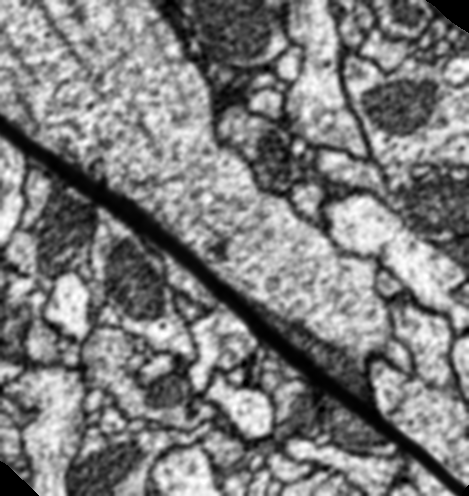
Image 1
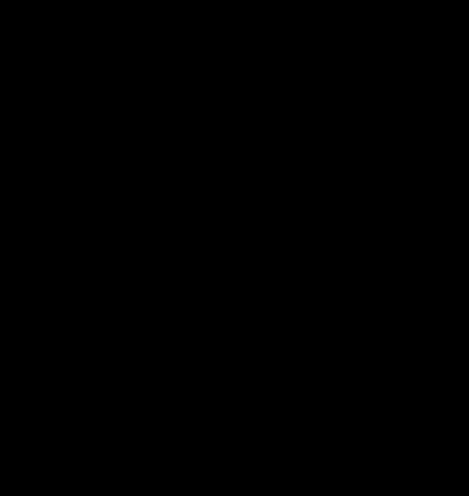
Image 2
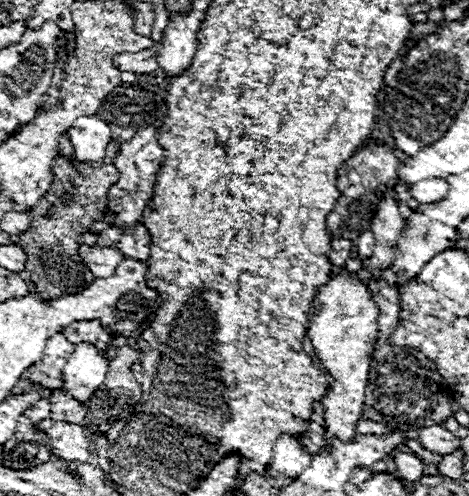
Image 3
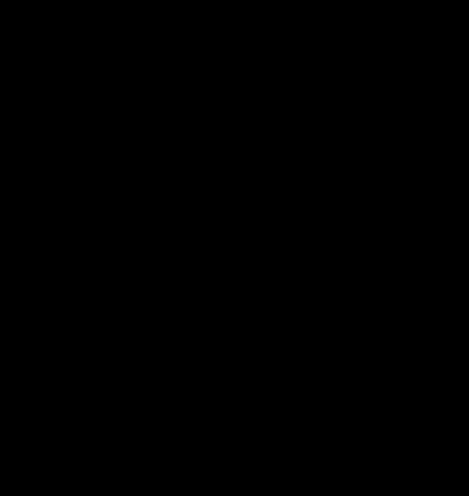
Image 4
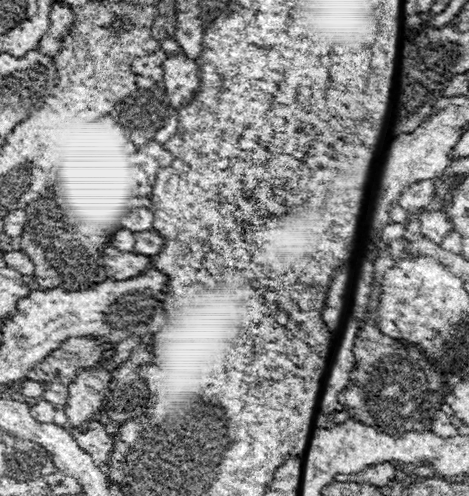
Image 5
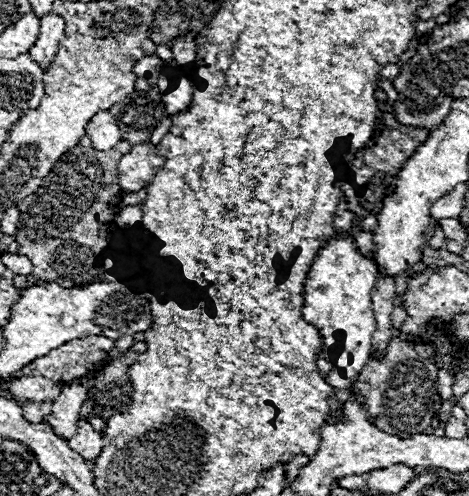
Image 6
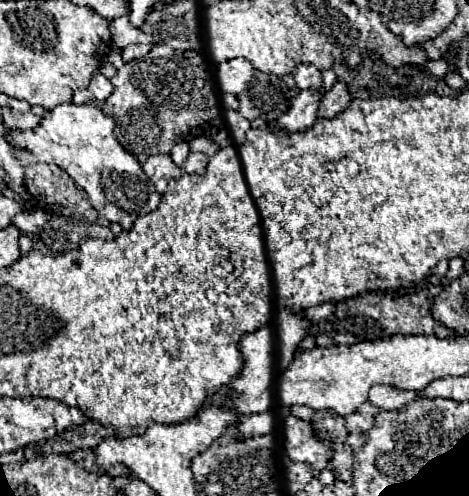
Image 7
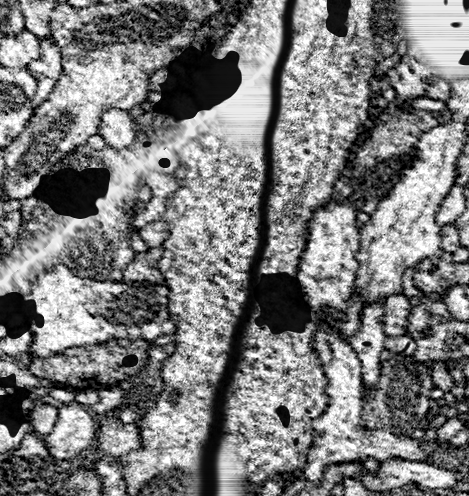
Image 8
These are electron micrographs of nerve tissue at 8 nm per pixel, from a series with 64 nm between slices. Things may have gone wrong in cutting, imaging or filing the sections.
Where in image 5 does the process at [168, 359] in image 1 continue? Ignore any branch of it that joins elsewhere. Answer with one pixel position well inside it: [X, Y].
[122, 265]

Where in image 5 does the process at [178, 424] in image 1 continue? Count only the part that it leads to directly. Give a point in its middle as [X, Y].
[66, 227]

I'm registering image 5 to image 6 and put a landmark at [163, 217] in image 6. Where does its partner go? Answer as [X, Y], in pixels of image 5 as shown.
[174, 219]

